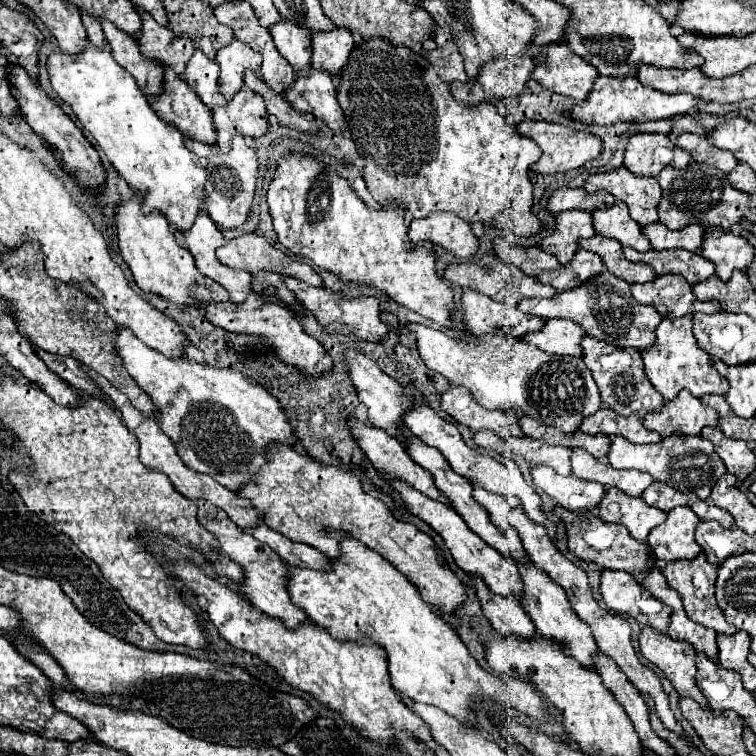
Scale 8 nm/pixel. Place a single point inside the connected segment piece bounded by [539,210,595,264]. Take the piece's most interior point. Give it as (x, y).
(569, 226)

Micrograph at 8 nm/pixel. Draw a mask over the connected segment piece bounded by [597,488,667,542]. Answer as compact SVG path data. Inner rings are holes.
M607 488L601 506L597 506L597 516L603 522L623 524L635 540L645 540L649 530L665 522L665 512L649 506L643 498L629 498L617 488Z

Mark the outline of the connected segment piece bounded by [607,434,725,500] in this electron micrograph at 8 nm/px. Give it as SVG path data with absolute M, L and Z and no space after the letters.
M671 434L669 438L663 438L663 442L649 446L631 444L627 438L611 438L611 450L607 454L607 460L613 468L637 468L649 472L653 480L665 482L685 494L695 492L701 500L709 498L713 484L725 472L725 464L721 462L721 458L717 458L713 444L701 436L681 438L681 434Z

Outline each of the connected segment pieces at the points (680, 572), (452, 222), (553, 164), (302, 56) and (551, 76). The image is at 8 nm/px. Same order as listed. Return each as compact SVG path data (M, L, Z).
M699 554L697 558L693 560L673 560L673 562L667 562L665 568L663 568L663 574L667 578L667 584L677 590L683 598L683 604L685 604L685 612L691 620L707 626L707 628L713 628L715 632L719 634L735 634L737 628L733 624L727 624L721 608L717 606L717 600L715 600L715 580L717 580L717 570L705 560L705 554Z
M429 214L429 218L413 218L409 224L409 240L413 244L429 240L461 258L473 256L479 246L471 226L463 218L457 218L457 214Z
M523 120L517 130L531 138L533 142L537 142L537 146L543 150L543 156L537 160L537 164L531 166L533 172L537 174L555 174L555 172L567 172L573 168L579 168L583 164L587 164L589 160L597 158L603 150L601 140L591 134L589 130L577 130L571 126L563 126L563 124L555 124L555 122L535 122L535 120Z
M281 20L269 26L277 50L293 66L295 74L305 74L311 68L311 32L297 22Z
M561 42L541 46L541 58L537 58L533 70L533 80L541 82L541 86L581 102L587 98L595 78L597 68L573 54L569 46L563 46Z

